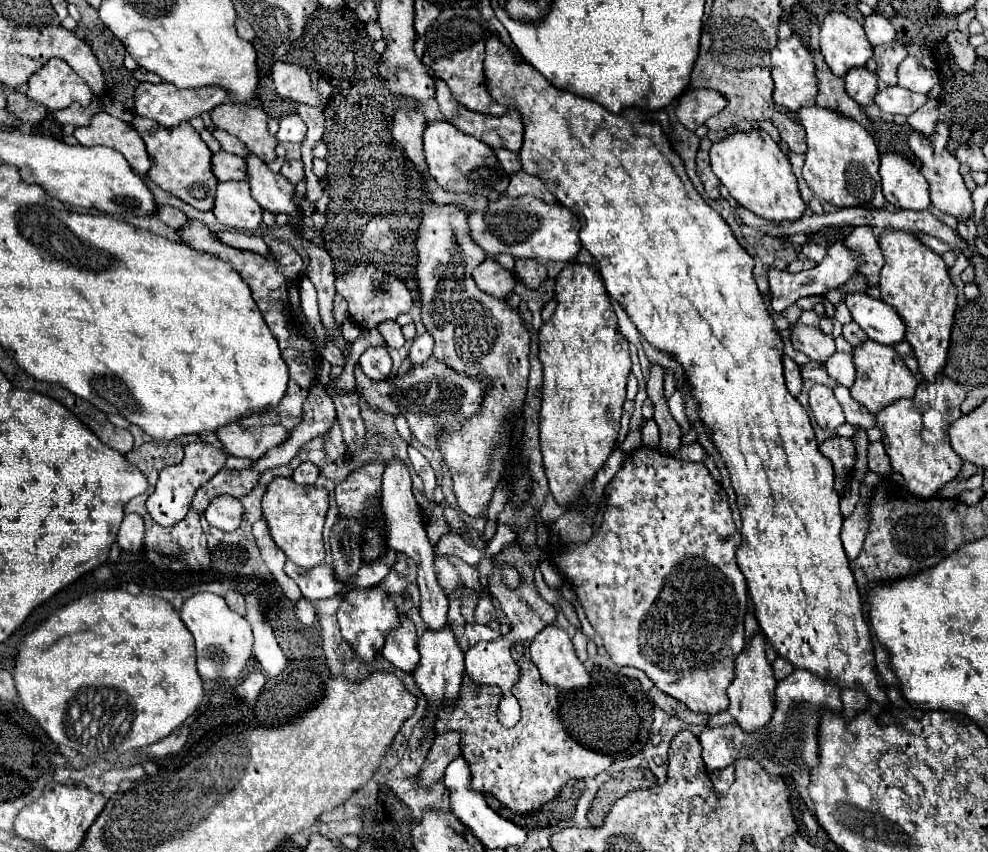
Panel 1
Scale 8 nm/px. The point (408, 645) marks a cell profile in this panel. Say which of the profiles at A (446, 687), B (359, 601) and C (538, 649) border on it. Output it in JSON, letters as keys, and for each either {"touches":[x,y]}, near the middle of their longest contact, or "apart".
{"A":{"touches":[419,654]},"B":{"touches":[391,631]},"C":"apart"}

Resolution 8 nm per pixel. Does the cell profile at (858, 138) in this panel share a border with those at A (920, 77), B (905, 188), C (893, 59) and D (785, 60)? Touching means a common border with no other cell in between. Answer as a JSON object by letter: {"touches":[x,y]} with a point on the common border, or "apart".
{"A":"apart","B":{"touches":[880,179]},"C":"apart","D":{"touches":[804,105]}}

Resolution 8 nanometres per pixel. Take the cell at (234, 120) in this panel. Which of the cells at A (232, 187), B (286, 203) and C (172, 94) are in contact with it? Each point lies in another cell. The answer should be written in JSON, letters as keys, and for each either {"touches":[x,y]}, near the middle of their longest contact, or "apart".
{"A":"apart","B":{"touches":[258,157]},"C":{"touches":[220,104]}}

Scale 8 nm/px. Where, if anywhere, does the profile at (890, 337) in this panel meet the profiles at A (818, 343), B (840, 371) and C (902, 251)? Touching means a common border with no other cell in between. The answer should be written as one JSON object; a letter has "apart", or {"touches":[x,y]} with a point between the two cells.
{"A":"apart","B":"apart","C":{"touches":[897,314]}}

